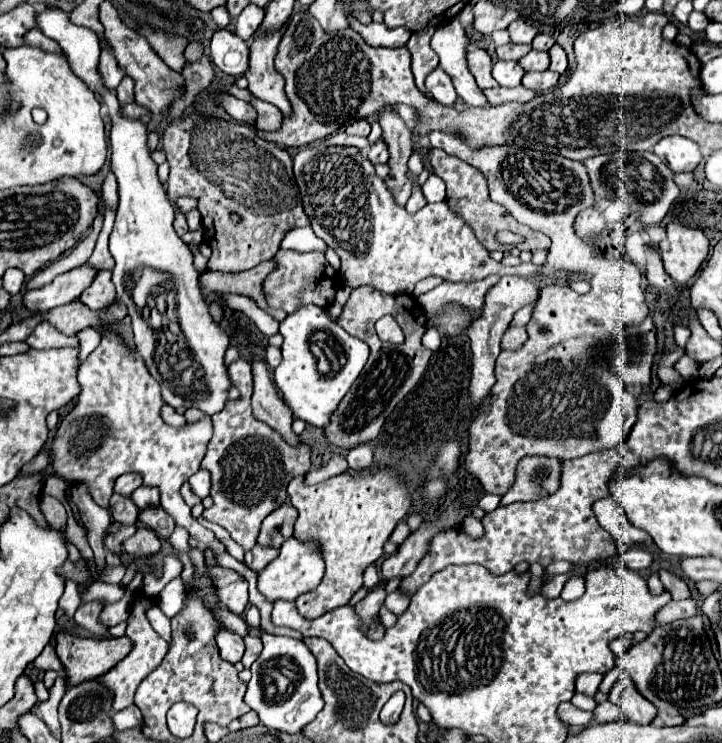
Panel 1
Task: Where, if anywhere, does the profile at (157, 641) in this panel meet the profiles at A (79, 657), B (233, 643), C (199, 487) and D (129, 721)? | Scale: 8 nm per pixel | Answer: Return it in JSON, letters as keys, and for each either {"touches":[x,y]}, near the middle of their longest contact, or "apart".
{"A":{"touches":[123,658]},"B":"apart","C":"apart","D":{"touches":[123,709]}}

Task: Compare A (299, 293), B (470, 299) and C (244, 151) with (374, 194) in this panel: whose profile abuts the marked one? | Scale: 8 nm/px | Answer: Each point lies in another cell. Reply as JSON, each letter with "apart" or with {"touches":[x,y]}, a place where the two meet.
{"A":{"touches":[340,277]},"B":{"touches":[471,281]},"C":{"touches":[298,190]}}

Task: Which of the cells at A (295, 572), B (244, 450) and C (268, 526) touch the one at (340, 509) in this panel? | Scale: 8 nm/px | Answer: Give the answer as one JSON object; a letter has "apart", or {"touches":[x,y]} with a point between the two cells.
{"A":{"touches":[323,559]},"B":{"touches":[289,482]},"C":{"touches":[296,512]}}

